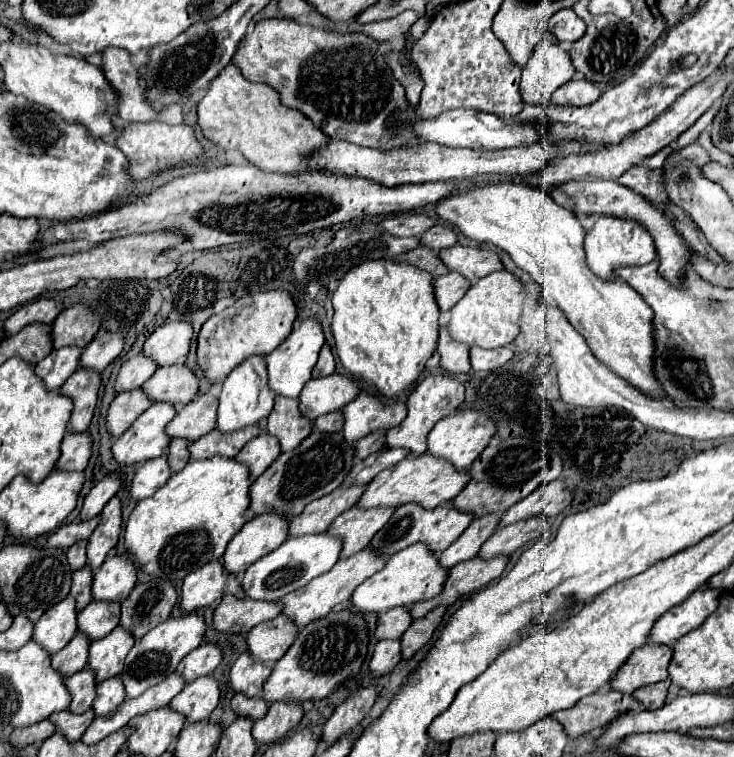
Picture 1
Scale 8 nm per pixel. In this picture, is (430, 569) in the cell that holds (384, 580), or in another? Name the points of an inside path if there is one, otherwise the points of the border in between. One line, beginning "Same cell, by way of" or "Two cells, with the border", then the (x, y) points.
Same cell, by way of (406, 577)

